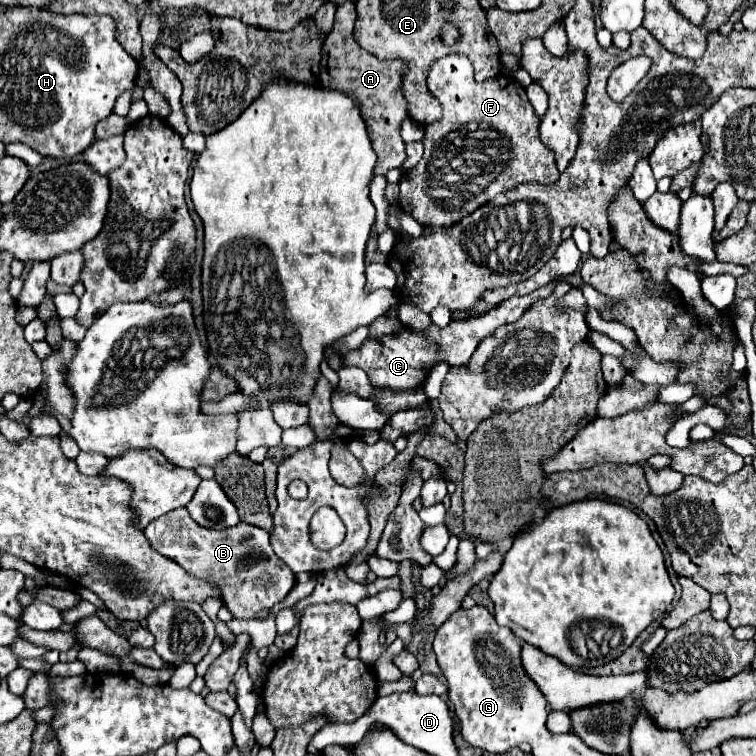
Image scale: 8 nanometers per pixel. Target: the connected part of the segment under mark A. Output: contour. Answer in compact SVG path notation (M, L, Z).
M344 1L336 7L334 27L324 41L324 59L320 71L320 83L324 87L342 89L350 93L360 103L362 117L366 121L370 139L374 141L374 151L378 153L378 161L374 167L376 175L386 175L394 167L402 167L406 159L406 143L400 137L400 125L408 117L406 99L402 93L402 81L406 73L406 61L382 61L370 53L366 53L352 37L356 21L356 7L350 1Z

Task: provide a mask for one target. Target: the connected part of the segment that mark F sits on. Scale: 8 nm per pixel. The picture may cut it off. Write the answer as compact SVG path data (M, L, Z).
M448 55L442 61L436 61L434 69L430 69L428 89L432 89L432 93L442 101L444 113L440 121L434 121L424 129L424 157L400 179L400 205L418 223L448 227L518 183L558 181L560 171L556 167L556 155L540 141L540 117L534 113L534 107L526 97L526 89L516 81L516 77L502 75L476 83L472 79L470 61L462 55Z

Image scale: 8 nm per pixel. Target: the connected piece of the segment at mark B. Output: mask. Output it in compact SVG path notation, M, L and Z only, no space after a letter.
M182 507L152 521L144 533L158 553L176 561L186 573L216 585L224 605L236 619L254 619L260 611L272 609L284 601L296 583L296 575L270 549L268 531L250 523L238 523L222 531L204 529Z

